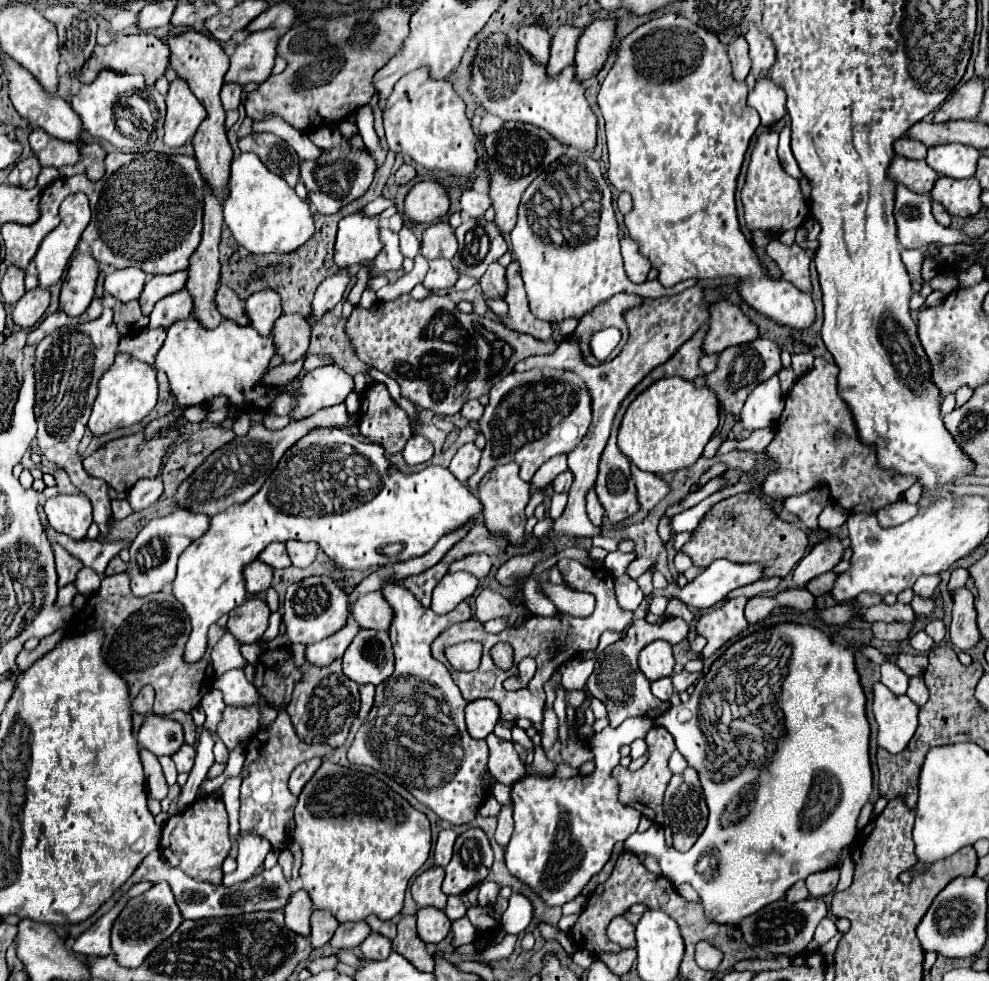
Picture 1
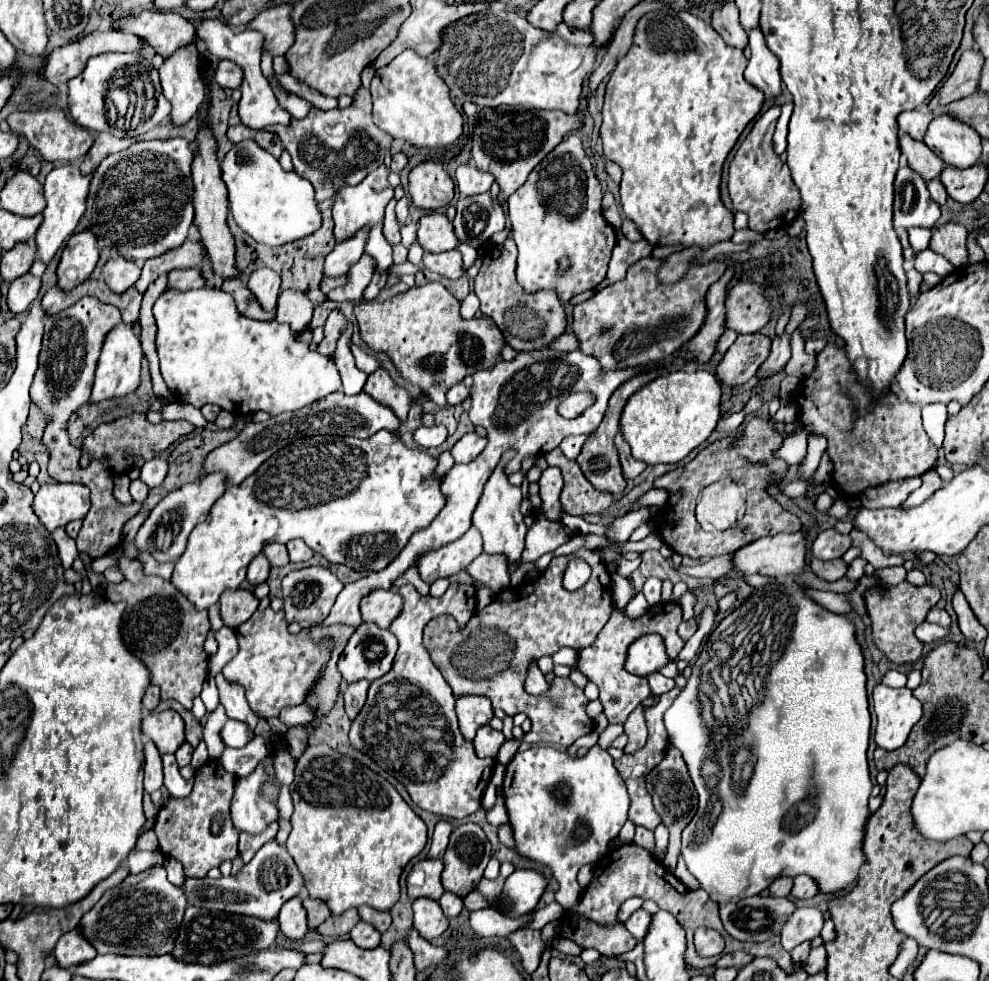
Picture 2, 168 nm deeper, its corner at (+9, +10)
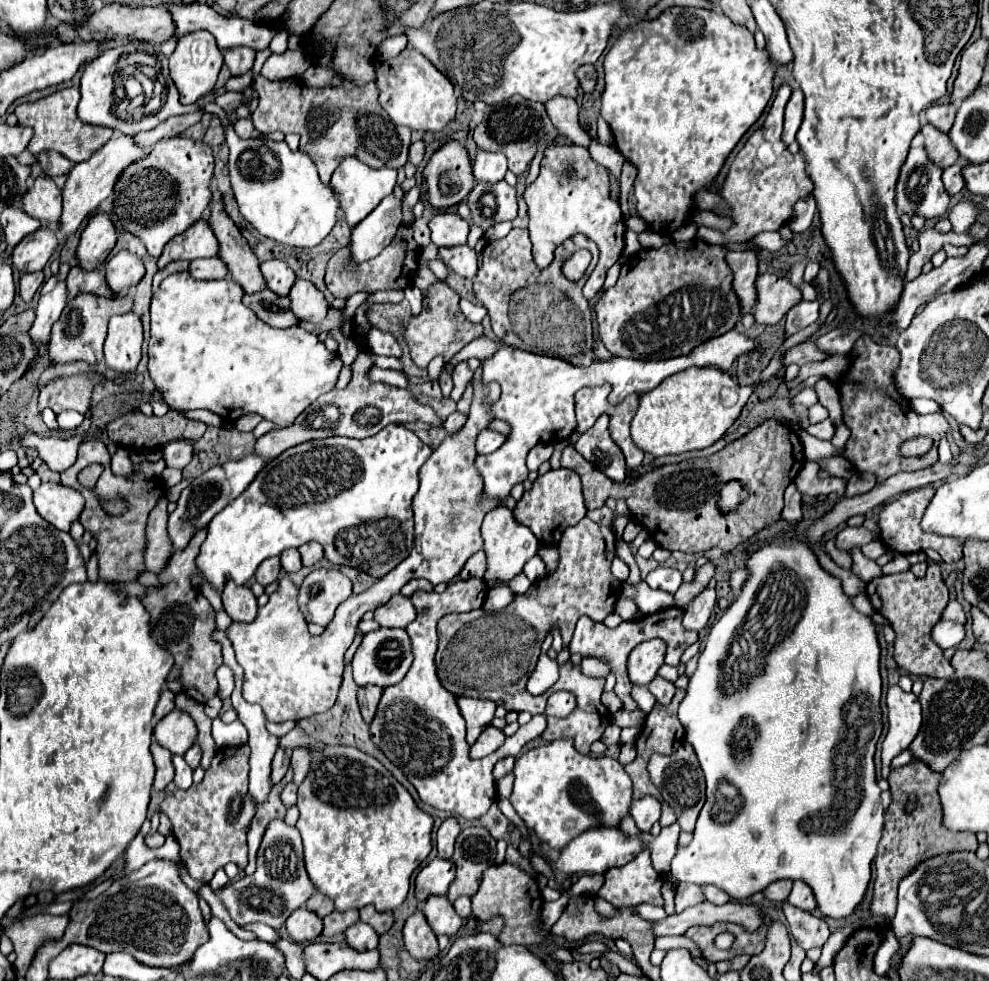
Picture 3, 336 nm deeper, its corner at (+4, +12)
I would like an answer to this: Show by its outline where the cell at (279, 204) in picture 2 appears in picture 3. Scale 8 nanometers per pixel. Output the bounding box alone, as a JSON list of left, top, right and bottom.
[227,129,339,247]

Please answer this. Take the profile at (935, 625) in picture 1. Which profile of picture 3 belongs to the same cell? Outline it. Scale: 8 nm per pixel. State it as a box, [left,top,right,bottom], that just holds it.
[943,599,967,623]

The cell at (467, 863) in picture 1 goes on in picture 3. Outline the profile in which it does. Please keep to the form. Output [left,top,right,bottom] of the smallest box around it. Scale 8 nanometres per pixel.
[447,827,495,903]

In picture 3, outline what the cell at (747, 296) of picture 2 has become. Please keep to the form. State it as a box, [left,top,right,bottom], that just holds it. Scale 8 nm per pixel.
[755,275,801,325]

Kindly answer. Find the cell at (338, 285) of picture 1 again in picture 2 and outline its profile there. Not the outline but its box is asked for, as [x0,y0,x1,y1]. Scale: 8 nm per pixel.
[324,231,366,277]

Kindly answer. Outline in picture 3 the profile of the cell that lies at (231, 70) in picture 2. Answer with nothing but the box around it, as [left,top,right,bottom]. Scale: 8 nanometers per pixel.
[225,47,255,75]

